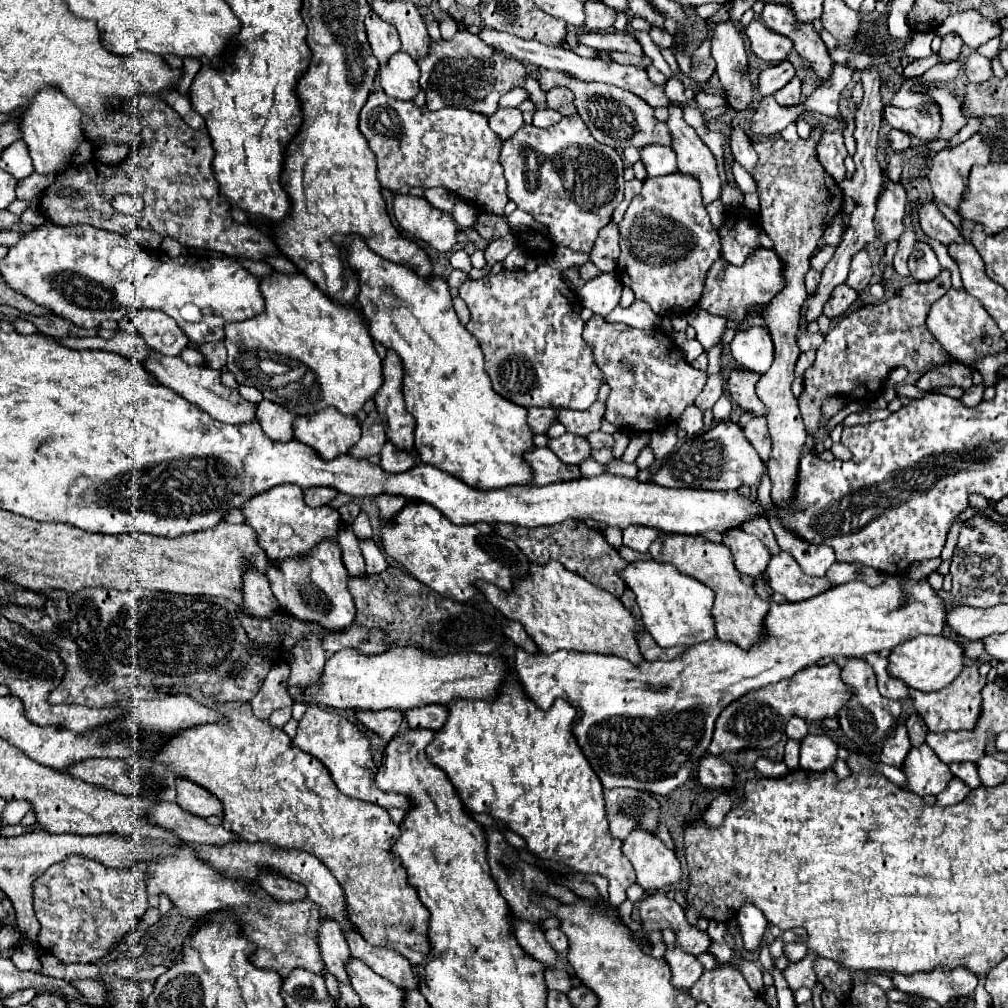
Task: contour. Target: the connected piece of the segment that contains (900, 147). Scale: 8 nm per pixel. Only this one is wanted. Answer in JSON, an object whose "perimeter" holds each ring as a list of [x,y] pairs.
{"perimeter":[[[891,129],[887,137],[889,137],[889,143],[891,143],[891,147],[893,147],[895,151],[905,151],[905,149],[911,147],[911,137],[909,137],[907,133],[903,133],[903,131]]]}

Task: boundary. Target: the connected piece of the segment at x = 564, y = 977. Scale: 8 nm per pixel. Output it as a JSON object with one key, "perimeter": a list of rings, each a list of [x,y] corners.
{"perimeter":[[[545,969],[545,985],[547,985],[547,989],[555,989],[555,991],[563,991],[563,993],[567,993],[571,989],[567,971],[557,971],[557,969]]]}

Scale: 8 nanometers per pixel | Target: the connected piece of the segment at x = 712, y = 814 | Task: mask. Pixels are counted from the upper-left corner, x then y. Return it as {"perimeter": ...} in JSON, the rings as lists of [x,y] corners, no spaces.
{"perimeter":[[[725,791],[725,793],[721,793],[721,795],[717,795],[713,801],[711,801],[711,805],[707,807],[707,811],[703,813],[703,819],[705,819],[705,823],[709,823],[711,827],[717,827],[717,825],[721,825],[723,823],[723,817],[727,815],[727,811],[731,809],[731,799],[729,799],[729,793]]]}

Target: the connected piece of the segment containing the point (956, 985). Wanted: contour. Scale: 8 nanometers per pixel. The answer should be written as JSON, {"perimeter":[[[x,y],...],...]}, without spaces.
{"perimeter":[[[957,967],[953,971],[935,969],[931,973],[913,975],[893,973],[891,981],[897,991],[921,993],[923,997],[929,997],[939,1005],[947,1005],[953,997],[971,995],[977,987],[977,975],[971,973],[967,967]]]}

